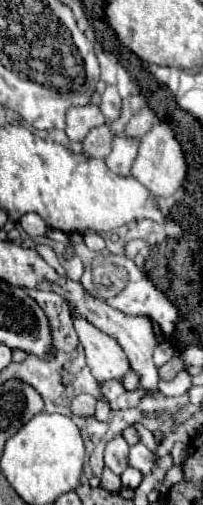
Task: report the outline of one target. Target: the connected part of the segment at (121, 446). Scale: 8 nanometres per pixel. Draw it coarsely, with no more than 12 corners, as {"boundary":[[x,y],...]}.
{"boundary":[[116,435],[106,443],[104,463],[116,473],[128,467],[130,445]]}

